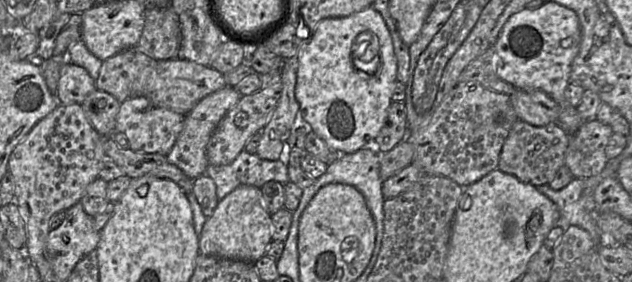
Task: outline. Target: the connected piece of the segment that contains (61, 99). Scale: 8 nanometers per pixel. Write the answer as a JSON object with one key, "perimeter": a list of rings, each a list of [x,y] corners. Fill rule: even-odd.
{"perimeter":[[[73,63],[61,64],[56,92],[58,103],[63,105],[81,104],[95,89],[95,81],[86,69]]]}

